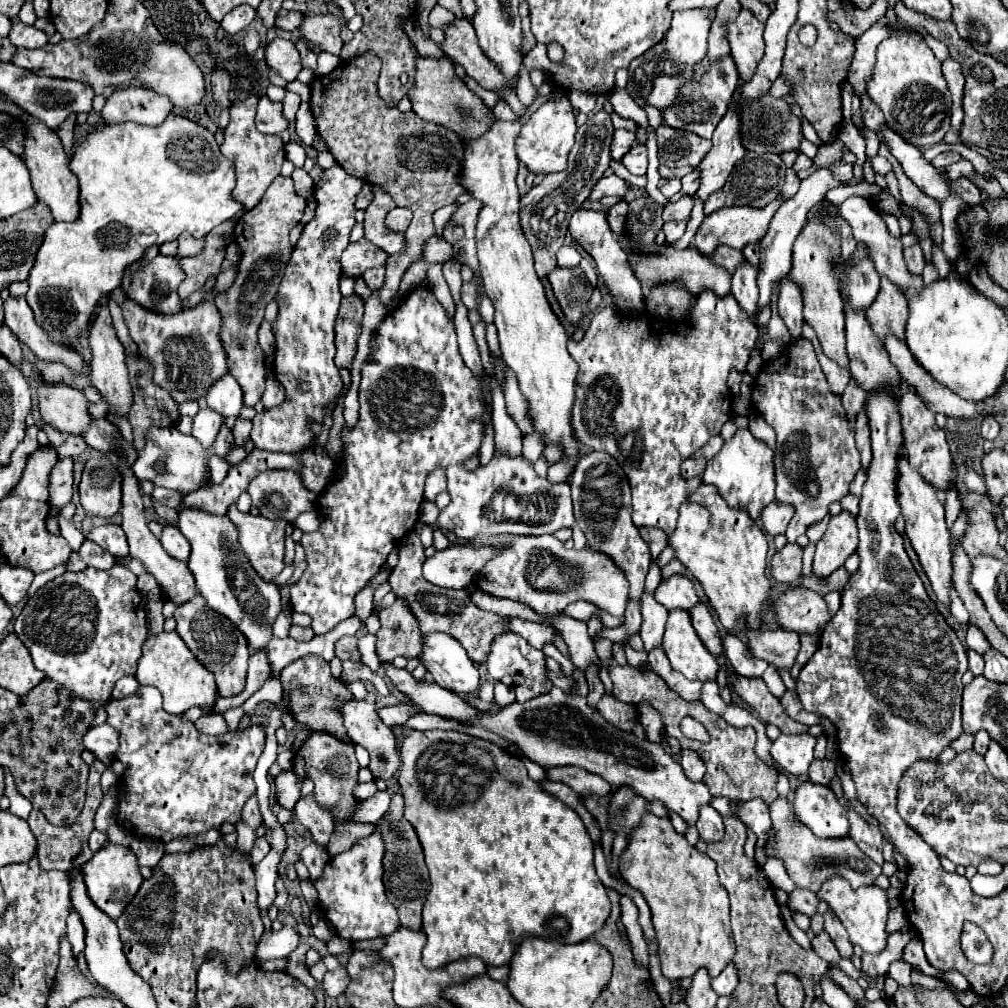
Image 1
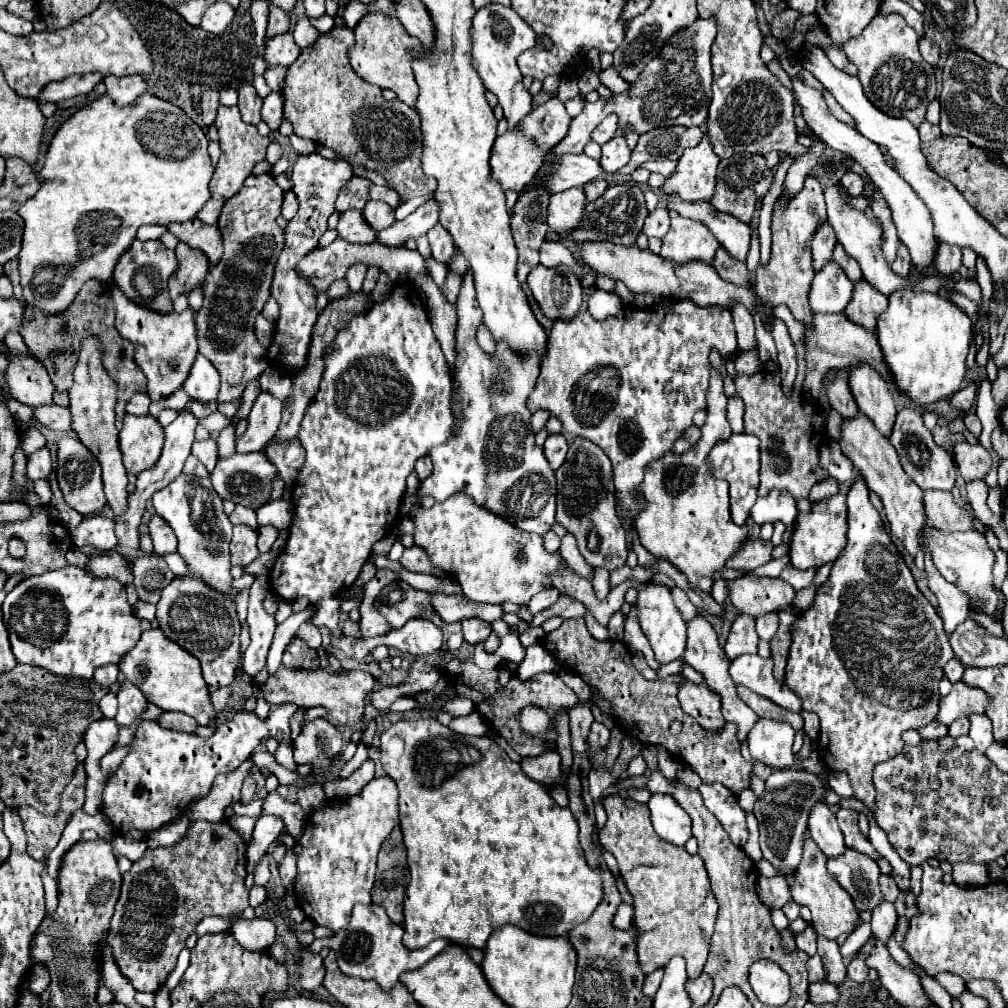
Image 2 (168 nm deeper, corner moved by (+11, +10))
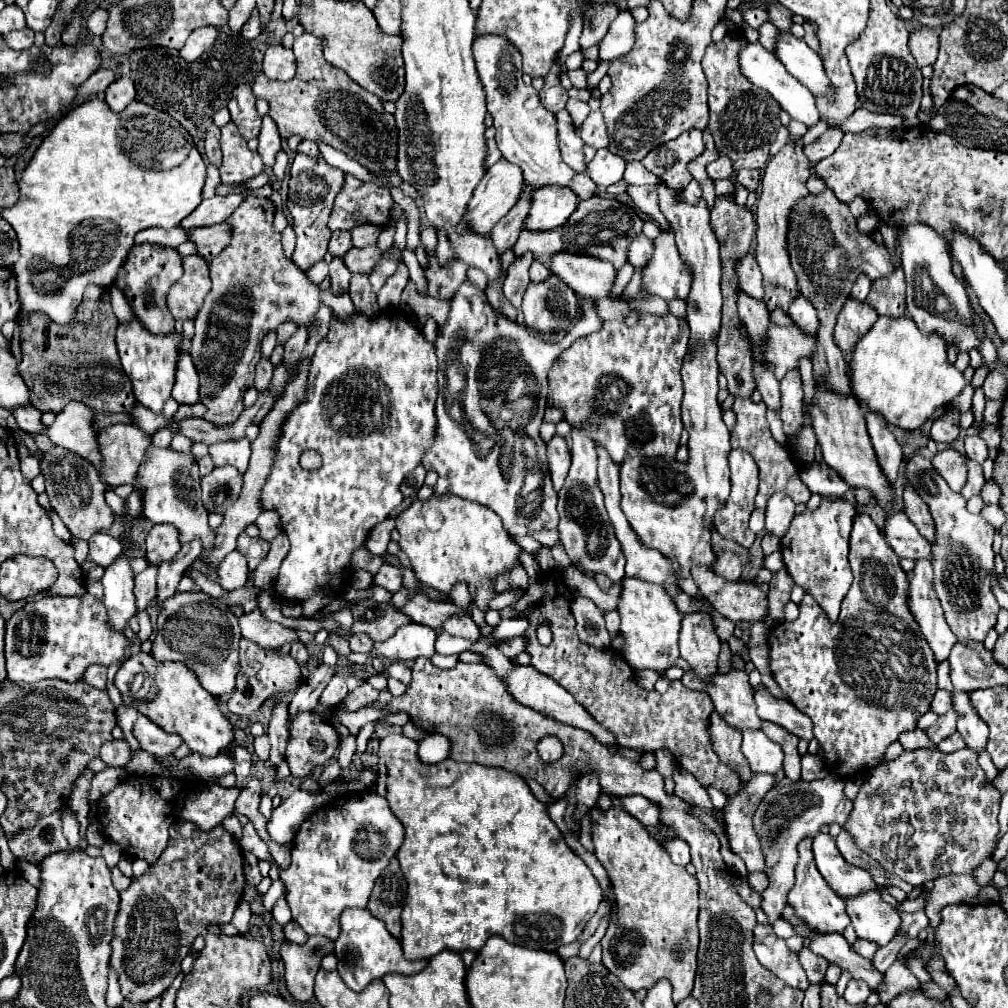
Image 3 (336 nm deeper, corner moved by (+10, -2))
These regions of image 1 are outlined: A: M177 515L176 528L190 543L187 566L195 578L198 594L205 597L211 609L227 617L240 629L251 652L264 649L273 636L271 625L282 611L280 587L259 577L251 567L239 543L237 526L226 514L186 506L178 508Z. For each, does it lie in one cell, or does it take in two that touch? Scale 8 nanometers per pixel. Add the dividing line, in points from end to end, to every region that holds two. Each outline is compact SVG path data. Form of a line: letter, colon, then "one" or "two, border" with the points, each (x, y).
A: one

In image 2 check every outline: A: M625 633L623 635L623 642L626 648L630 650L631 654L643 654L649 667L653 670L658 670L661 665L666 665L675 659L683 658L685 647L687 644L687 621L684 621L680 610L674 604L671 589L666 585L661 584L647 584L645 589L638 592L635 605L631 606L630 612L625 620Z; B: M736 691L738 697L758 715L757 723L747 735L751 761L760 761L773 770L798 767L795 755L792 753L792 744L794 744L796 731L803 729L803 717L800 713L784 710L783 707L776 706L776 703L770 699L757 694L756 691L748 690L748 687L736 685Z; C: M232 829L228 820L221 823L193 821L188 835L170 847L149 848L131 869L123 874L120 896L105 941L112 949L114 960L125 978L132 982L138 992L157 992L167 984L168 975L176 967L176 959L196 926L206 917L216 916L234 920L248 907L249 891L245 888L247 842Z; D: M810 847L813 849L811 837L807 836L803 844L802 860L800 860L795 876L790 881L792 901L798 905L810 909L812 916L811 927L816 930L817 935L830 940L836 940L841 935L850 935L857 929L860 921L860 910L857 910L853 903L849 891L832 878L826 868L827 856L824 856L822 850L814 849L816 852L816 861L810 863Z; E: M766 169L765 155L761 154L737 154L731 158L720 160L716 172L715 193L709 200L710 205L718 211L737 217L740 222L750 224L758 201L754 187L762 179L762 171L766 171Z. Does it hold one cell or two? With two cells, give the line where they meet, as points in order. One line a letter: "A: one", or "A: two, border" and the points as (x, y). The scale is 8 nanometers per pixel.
A: two, border (636, 604), (636, 617), (639, 620), (640, 629), (651, 646), (655, 660), (660, 665)
B: two, border (758, 718), (783, 720), (796, 730)
C: one
D: one
E: one

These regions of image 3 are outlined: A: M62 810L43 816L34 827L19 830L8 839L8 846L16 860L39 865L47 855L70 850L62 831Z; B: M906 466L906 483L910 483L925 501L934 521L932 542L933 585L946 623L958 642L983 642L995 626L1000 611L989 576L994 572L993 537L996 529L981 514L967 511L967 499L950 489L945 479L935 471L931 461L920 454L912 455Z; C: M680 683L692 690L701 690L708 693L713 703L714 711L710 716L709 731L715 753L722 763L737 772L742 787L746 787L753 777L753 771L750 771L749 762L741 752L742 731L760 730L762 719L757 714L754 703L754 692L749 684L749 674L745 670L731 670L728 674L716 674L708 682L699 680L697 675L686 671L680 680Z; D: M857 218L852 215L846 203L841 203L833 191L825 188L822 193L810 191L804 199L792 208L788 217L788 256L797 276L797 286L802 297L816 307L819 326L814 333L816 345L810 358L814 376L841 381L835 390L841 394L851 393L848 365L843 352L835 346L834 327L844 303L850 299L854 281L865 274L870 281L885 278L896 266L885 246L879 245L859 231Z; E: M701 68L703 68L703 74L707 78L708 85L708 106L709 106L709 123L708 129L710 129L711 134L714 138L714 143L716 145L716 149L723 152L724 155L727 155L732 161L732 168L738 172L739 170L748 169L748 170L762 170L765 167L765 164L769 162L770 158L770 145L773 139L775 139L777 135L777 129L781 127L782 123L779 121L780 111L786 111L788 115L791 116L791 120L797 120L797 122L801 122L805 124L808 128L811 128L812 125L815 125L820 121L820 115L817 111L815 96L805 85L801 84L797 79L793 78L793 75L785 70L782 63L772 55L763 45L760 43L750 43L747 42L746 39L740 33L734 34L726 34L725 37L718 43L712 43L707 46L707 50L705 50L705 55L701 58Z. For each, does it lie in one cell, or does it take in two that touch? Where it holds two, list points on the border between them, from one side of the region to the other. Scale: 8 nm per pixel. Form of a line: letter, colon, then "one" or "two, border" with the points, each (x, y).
A: one
B: one
C: two, border (714, 711), (731, 726), (741, 731)
D: one
E: two, border (746, 41), (737, 52), (740, 72), (756, 86), (766, 90), (782, 109)

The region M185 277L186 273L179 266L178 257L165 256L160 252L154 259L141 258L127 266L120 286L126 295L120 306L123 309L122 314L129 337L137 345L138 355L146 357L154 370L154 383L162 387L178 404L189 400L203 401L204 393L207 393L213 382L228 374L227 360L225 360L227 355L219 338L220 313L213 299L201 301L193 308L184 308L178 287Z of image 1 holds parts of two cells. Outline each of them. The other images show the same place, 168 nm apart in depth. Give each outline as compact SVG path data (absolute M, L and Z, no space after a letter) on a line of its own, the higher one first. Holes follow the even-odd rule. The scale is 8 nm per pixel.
M161 252L154 259L141 258L124 270L120 289L126 298L130 298L145 309L164 314L177 314L184 309L184 302L179 297L178 287L186 273L179 266L178 257L165 256Z
M125 298L120 302L120 306L123 309L122 314L129 337L138 347L138 355L146 357L154 370L154 383L171 395L176 403L181 404L189 400L203 401L204 393L207 393L213 382L228 374L227 360L225 360L227 355L219 338L221 317L213 299L201 301L193 308L184 308L177 314L152 312L130 298Z

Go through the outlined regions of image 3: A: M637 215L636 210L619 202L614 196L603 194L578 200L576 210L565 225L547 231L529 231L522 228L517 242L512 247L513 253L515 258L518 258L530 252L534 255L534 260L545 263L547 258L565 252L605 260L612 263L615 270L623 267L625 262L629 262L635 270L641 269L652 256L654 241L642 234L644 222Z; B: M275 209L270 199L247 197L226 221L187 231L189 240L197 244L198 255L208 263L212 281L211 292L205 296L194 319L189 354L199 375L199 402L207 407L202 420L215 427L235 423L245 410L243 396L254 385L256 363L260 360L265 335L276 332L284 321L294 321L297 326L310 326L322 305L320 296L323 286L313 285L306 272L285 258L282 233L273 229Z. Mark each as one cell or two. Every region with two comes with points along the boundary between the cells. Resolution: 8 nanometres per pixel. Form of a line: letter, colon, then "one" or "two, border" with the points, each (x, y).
A: two, border (641, 234), (628, 245), (627, 261)
B: two, border (226, 221), (231, 230), (229, 242), (209, 263)

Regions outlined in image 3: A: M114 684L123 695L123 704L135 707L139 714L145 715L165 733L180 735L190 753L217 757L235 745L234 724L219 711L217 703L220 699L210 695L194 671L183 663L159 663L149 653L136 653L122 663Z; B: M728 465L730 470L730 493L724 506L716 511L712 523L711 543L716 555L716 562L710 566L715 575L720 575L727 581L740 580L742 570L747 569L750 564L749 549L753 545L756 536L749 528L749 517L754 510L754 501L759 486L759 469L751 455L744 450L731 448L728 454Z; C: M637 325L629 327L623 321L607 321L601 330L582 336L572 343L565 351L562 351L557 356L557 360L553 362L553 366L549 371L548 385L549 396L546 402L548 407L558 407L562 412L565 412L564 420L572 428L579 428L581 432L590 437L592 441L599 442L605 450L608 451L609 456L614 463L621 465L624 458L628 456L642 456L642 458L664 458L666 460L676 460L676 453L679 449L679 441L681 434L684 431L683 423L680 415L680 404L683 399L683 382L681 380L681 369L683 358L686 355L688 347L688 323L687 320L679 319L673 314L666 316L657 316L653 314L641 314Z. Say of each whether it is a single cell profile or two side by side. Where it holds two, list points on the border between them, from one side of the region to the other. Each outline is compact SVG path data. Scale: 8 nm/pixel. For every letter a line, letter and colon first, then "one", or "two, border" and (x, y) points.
A: one
B: two, border (713, 528), (724, 538), (732, 539), (748, 550)
C: one

